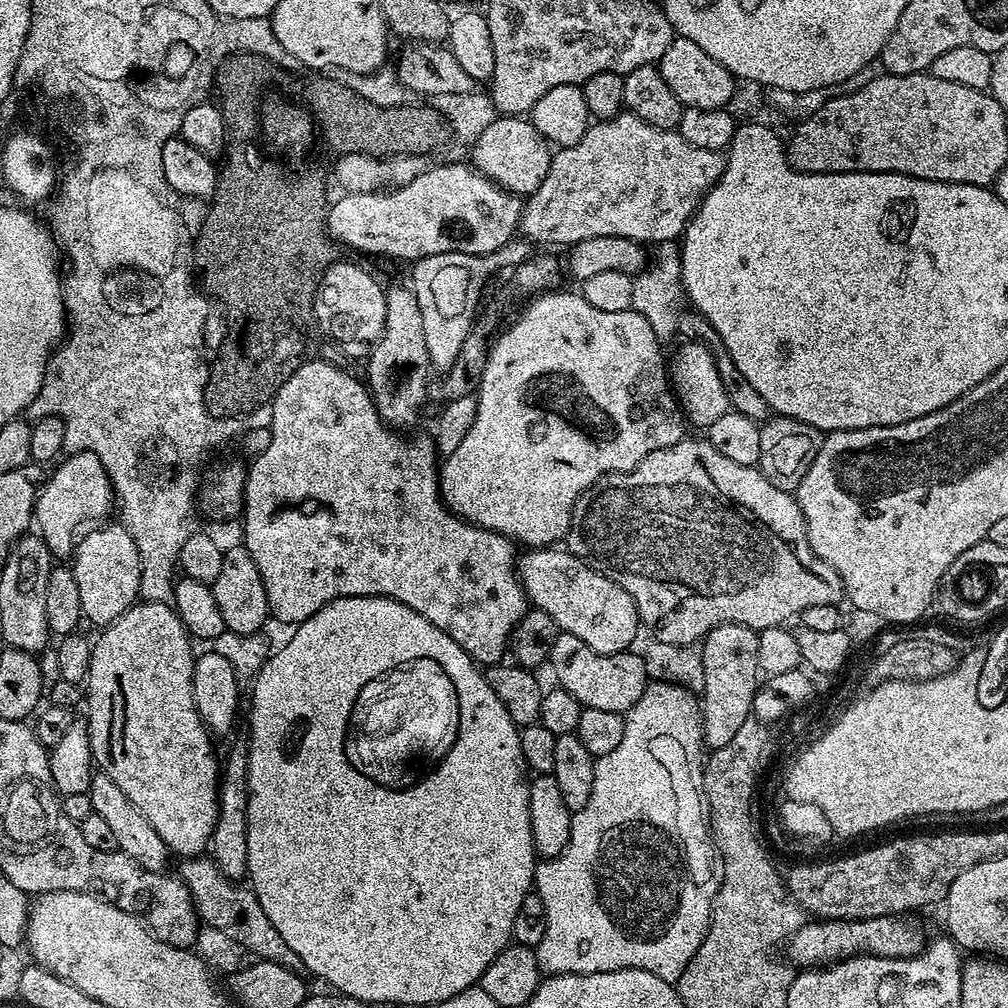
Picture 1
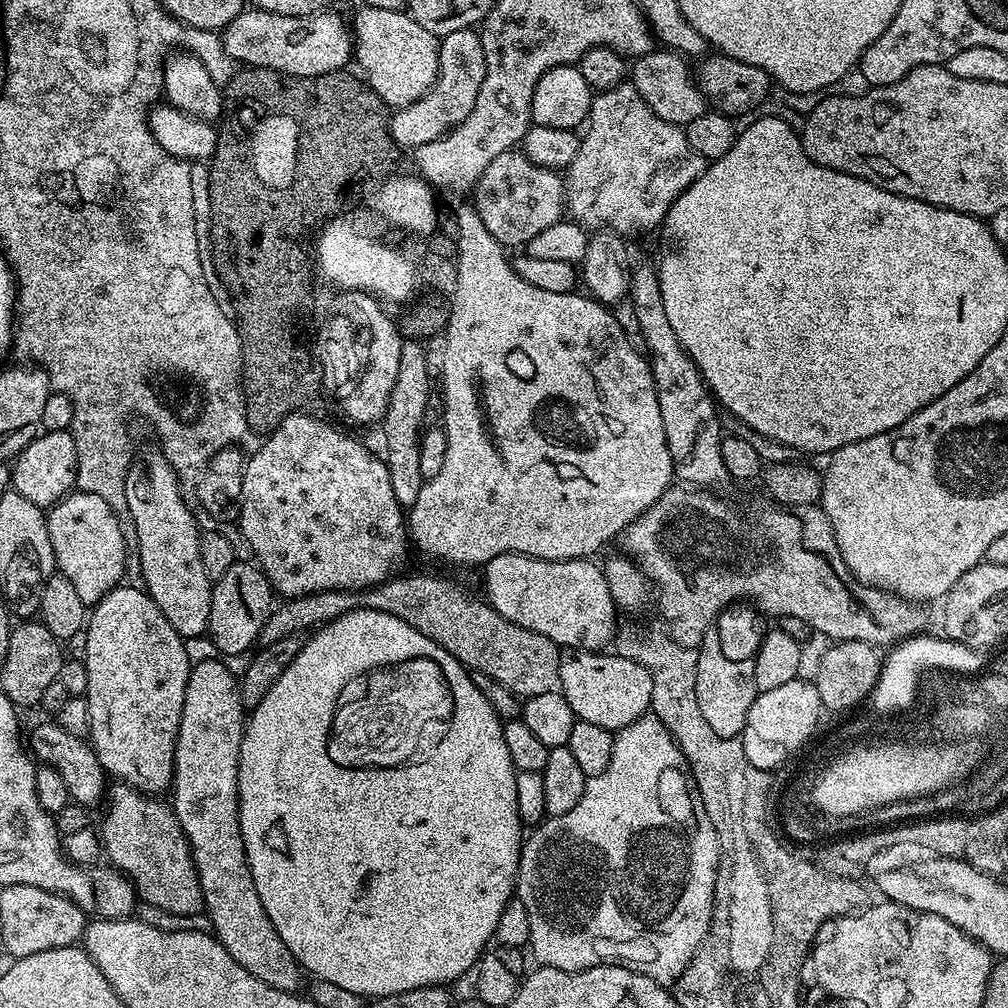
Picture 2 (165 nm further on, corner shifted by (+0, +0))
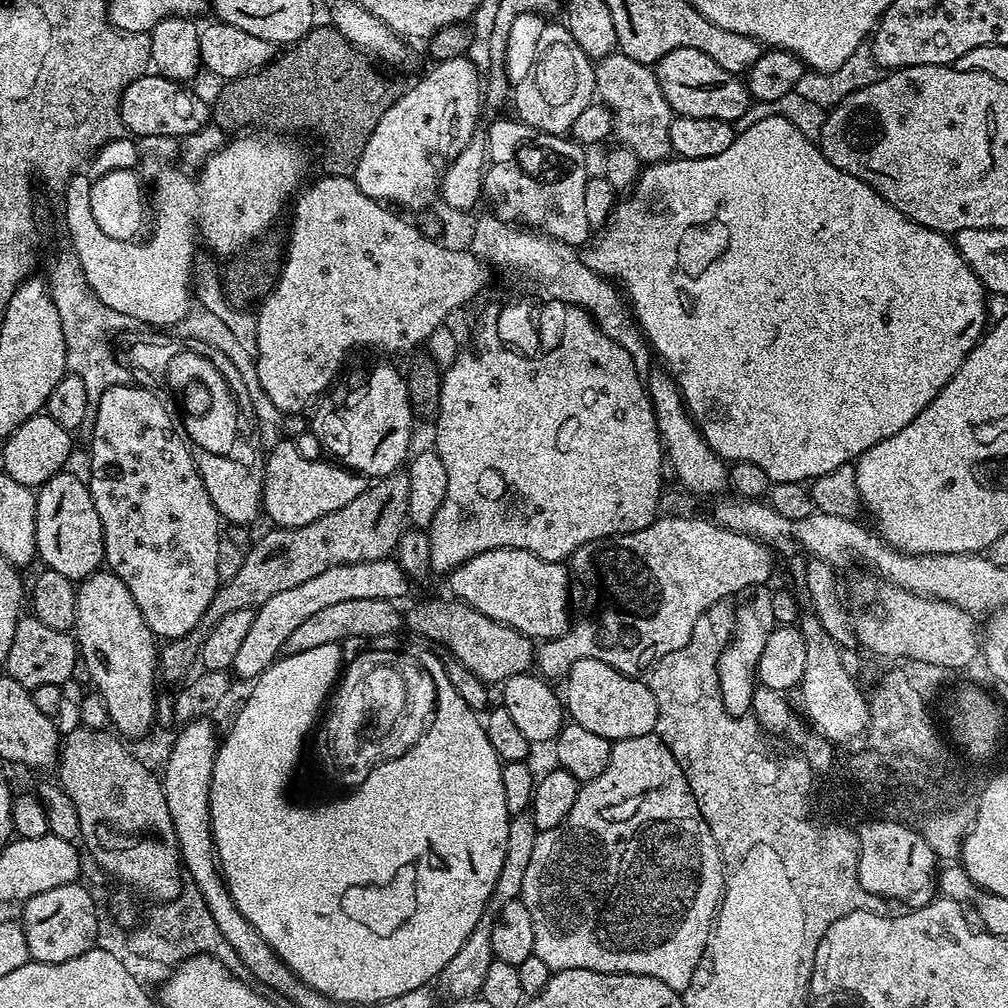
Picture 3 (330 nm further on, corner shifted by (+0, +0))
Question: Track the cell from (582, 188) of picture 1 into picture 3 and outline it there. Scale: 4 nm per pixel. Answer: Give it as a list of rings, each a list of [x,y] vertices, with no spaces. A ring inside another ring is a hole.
[[[611,52],[606,58],[595,61],[596,69],[596,96],[608,108],[612,109],[612,131],[615,139],[623,147],[631,148],[636,152],[637,158],[645,165],[659,164],[661,160],[667,160],[673,155],[670,146],[670,122],[673,118],[673,110],[662,98],[662,88],[658,86],[658,78],[655,71],[649,65],[642,62],[634,62],[625,52]]]

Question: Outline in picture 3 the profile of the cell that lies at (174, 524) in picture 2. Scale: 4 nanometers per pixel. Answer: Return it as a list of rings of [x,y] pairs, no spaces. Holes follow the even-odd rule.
[[[113,384],[95,401],[92,461],[86,483],[94,498],[94,510],[102,518],[107,571],[126,582],[138,610],[142,610],[142,618],[146,618],[146,626],[150,626],[153,636],[167,642],[201,627],[206,608],[222,583],[218,578],[222,518],[210,502],[210,494],[206,494],[189,441],[172,421],[167,406],[150,389],[135,388],[134,384]]]

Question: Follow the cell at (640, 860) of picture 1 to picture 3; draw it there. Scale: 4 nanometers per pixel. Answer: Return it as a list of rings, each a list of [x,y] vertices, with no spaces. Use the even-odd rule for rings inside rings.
[[[653,734],[615,741],[606,770],[598,778],[581,783],[578,798],[574,798],[574,806],[570,814],[566,814],[564,823],[554,826],[554,830],[536,832],[534,838],[536,841],[528,852],[528,865],[524,868],[524,877],[520,880],[518,892],[519,899],[523,900],[526,910],[530,910],[530,918],[534,921],[534,954],[542,958],[542,962],[546,962],[546,966],[550,966],[553,972],[625,972],[658,978],[658,982],[666,982],[666,986],[683,993],[708,948],[708,938],[712,935],[716,909],[720,907],[726,877],[720,847],[714,842],[714,834],[710,834],[710,826],[706,826],[702,818],[702,810],[698,810],[698,802],[694,802],[694,794],[688,791],[686,774],[682,774],[682,766],[678,766],[674,754],[670,754],[659,736]]]

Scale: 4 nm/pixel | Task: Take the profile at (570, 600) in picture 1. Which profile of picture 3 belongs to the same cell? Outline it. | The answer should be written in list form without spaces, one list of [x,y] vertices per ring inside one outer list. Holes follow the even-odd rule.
[[[499,548],[486,550],[486,554],[478,554],[462,566],[458,566],[450,573],[452,580],[451,595],[457,600],[464,601],[474,610],[488,615],[490,619],[512,627],[526,637],[536,642],[553,640],[568,629],[570,615],[568,616],[568,580],[570,572],[563,563],[543,560],[532,552],[521,548]]]

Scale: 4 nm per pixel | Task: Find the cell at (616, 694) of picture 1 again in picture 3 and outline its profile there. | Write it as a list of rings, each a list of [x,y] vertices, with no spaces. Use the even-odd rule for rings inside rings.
[[[582,658],[568,671],[566,683],[568,689],[562,696],[571,723],[586,726],[586,730],[613,742],[655,733],[658,702],[643,679],[622,674],[598,658]]]

